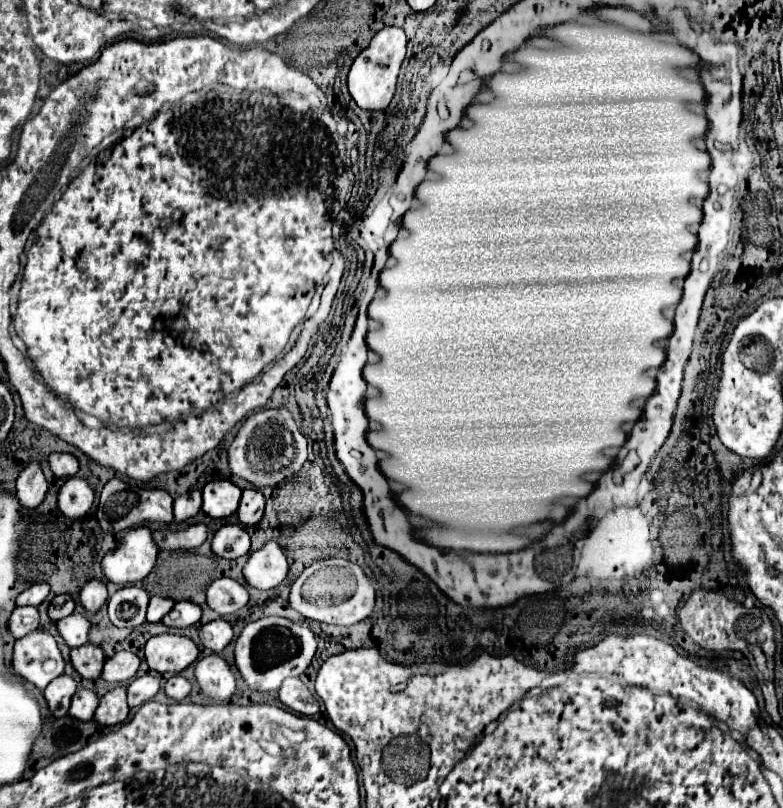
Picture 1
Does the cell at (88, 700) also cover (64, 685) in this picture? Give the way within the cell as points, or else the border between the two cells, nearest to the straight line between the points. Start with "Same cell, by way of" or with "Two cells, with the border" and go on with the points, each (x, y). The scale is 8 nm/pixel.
Two cells, with the border (69, 714), (72, 697), (76, 694), (77, 688), (79, 688), (80, 686)

